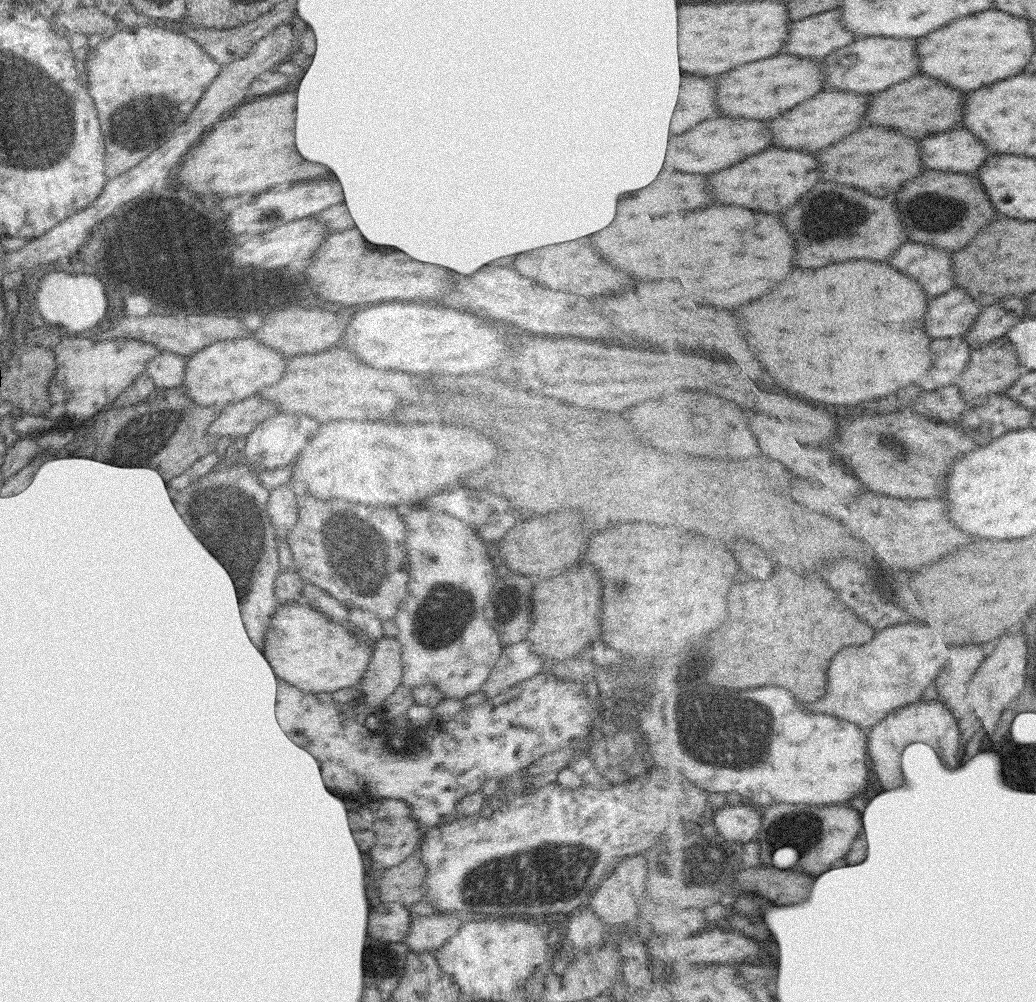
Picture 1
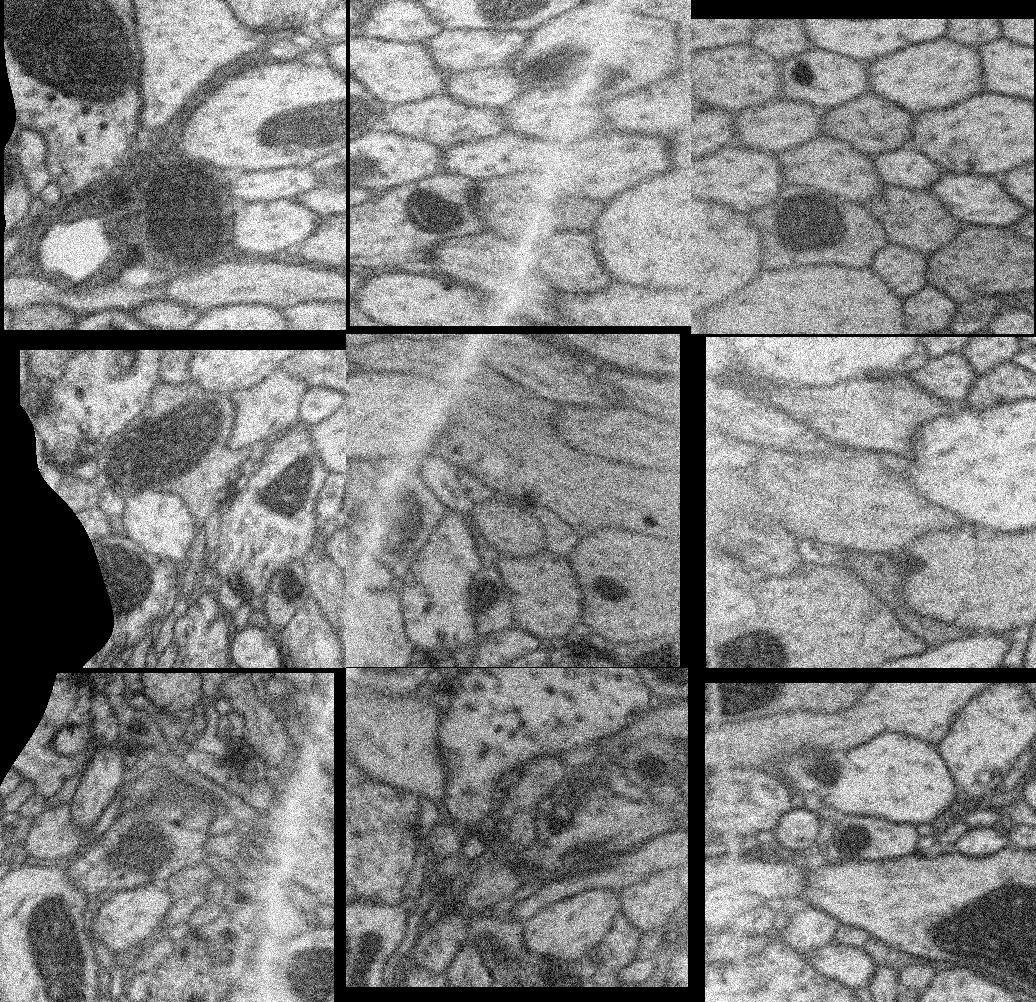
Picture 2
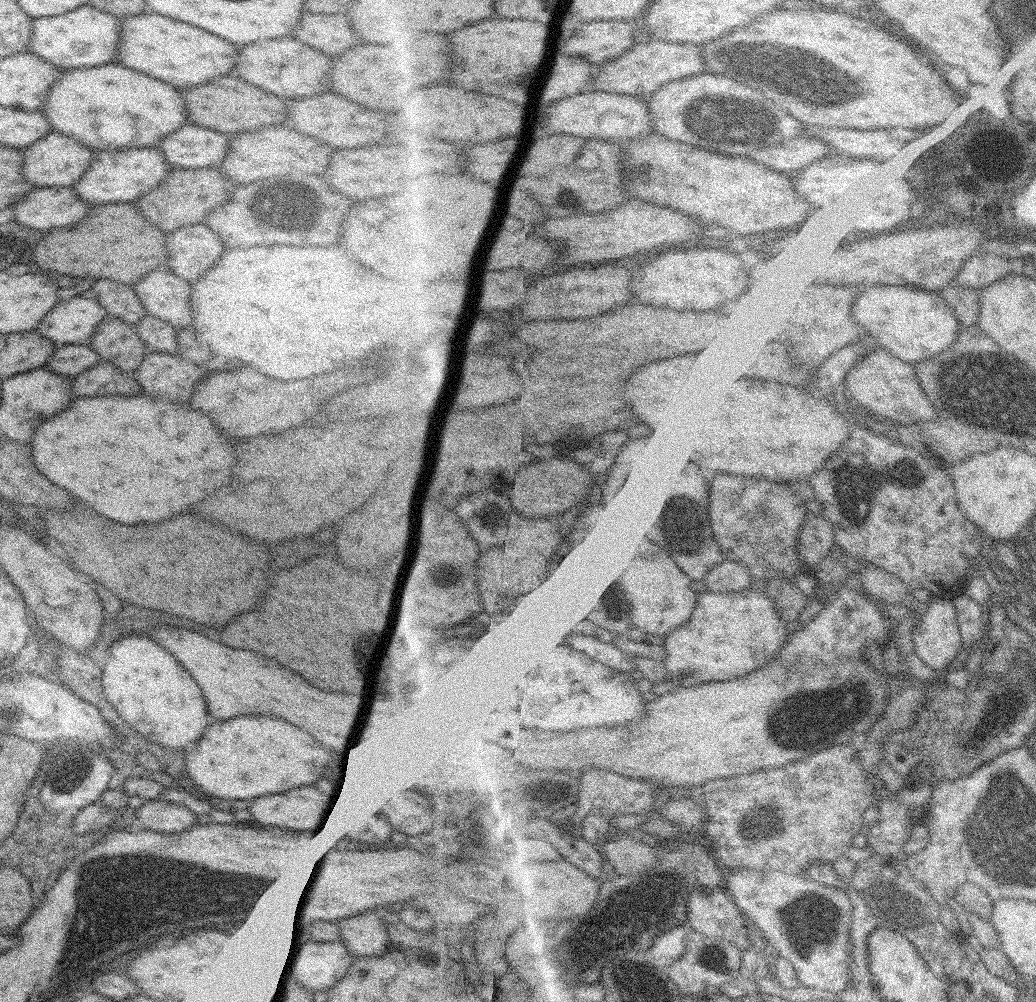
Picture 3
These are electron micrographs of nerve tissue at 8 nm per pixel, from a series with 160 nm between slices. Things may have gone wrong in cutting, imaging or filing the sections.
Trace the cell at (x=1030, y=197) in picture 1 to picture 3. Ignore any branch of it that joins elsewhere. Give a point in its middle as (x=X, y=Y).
(x=113, y=177)

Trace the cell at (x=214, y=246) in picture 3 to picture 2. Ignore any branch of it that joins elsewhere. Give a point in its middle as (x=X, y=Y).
(x=901, y=267)

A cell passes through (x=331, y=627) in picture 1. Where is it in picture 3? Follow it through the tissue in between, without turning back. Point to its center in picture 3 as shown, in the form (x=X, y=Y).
(x=734, y=633)

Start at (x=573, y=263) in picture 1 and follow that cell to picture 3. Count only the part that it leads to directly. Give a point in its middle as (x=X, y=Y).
(x=505, y=243)

